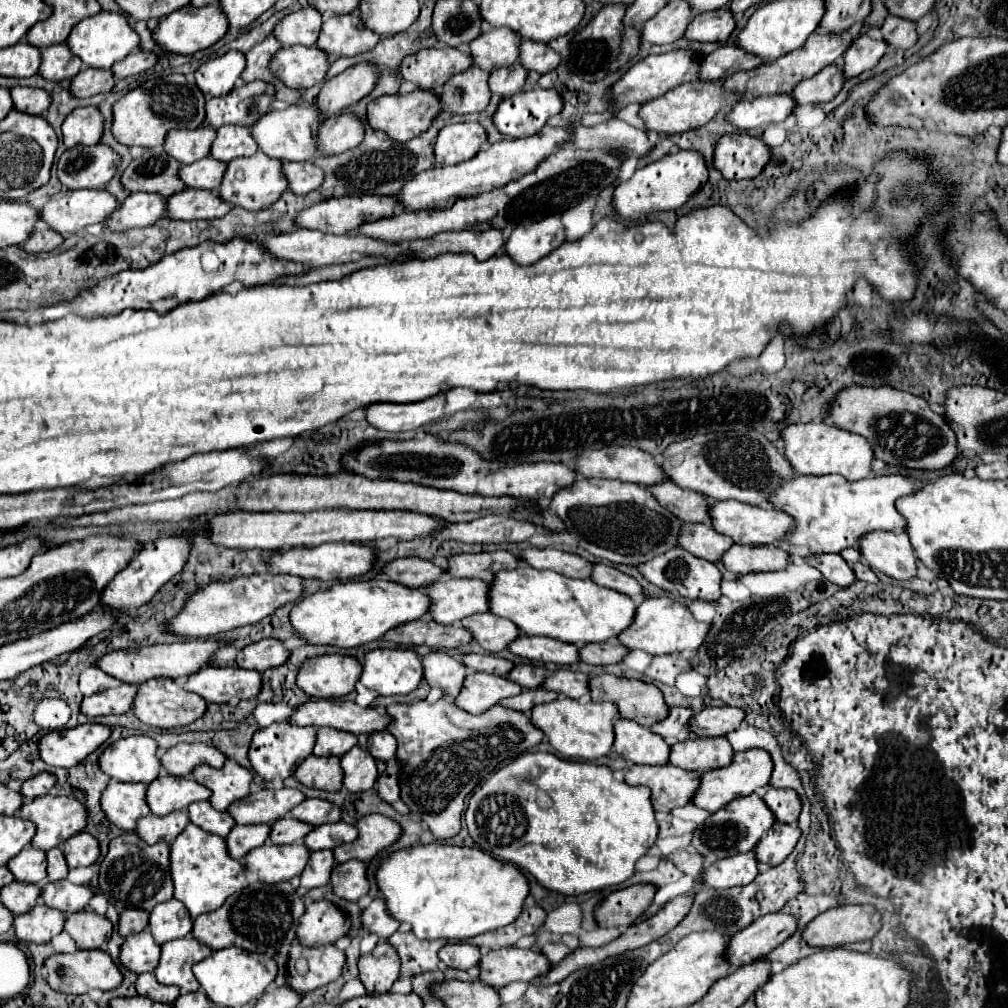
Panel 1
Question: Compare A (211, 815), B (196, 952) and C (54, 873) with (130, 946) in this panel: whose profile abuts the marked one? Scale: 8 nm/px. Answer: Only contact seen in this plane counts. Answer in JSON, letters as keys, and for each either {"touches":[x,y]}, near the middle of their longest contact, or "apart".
{"A":"apart","B":{"touches":[159,958]},"C":"apart"}

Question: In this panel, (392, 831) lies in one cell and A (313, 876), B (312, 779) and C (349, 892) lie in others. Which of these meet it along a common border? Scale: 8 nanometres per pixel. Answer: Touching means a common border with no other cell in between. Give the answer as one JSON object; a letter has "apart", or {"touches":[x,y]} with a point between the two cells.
{"A":{"touches":[333,856]},"B":"apart","C":{"touches":[351,859]}}

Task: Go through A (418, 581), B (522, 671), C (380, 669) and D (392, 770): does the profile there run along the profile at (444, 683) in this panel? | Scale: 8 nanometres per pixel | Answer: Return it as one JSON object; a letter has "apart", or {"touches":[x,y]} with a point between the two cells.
{"A":"apart","B":"apart","C":{"touches":[422,668]},"D":"apart"}

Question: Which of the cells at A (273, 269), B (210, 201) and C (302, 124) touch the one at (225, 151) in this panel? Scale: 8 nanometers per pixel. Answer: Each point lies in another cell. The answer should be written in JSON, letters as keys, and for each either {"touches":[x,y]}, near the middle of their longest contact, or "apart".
{"A":"apart","B":"apart","C":{"touches":[253,139]}}

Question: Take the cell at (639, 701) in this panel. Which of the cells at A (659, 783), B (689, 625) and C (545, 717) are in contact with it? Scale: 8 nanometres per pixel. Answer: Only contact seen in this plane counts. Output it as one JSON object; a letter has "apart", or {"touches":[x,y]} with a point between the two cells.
{"A":"apart","B":"apart","C":{"touches":[609,702]}}

